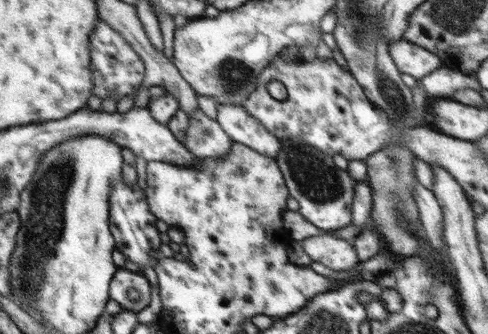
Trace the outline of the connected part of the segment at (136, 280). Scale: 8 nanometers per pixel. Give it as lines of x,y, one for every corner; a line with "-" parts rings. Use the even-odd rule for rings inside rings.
120,268
116,271
115,278
112,279
111,297
118,302
122,308
139,312
149,304
149,282
143,273
135,273
128,269
-
135,288
139,290
140,297
137,302
129,300
127,292

